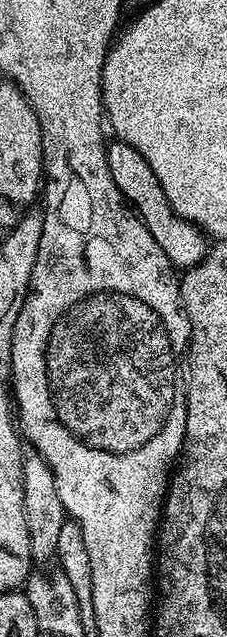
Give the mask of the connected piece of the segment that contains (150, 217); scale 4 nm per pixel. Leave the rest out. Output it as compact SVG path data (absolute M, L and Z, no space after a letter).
M112 139L107 142L106 148L110 175L114 175L114 183L118 191L140 218L140 222L148 228L150 235L154 235L158 247L166 251L166 259L170 259L170 263L180 271L194 268L208 254L210 248L210 241L204 230L182 219L173 211L156 173L146 163L143 155L134 147L130 147L130 143Z

